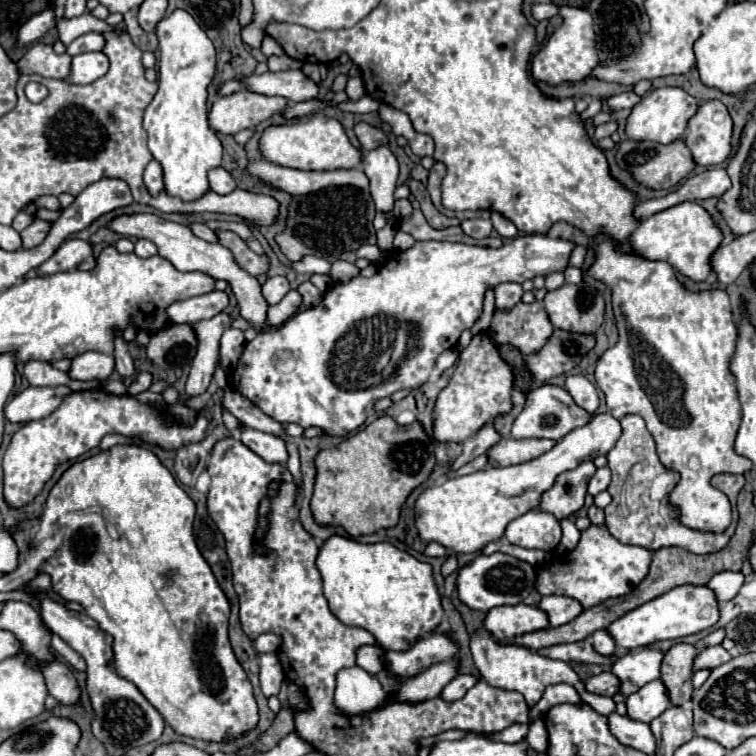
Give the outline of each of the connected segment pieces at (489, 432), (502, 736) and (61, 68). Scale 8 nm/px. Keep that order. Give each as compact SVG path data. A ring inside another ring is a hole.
M483 426L483 430L479 430L475 436L467 438L463 442L463 454L451 464L451 470L459 470L461 466L465 466L467 462L475 460L481 454L487 454L487 450L499 442L499 434L493 430L493 426Z
M513 724L501 732L496 732L492 735L484 733L483 735L496 742L517 743L522 739L525 739L528 731L528 724Z
M33 44L27 54L17 62L21 74L39 74L43 78L67 80L71 74L71 56L55 54L47 44Z

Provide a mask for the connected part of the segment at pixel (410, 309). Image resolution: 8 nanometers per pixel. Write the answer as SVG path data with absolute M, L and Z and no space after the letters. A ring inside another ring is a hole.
M545 234L517 236L501 248L435 240L415 242L403 252L393 252L393 256L379 266L375 276L357 276L349 282L339 282L325 292L319 306L297 312L297 316L289 318L281 328L259 332L255 340L245 344L237 370L229 376L229 384L235 380L235 390L281 424L295 422L303 428L321 428L327 436L347 436L367 420L379 398L387 398L397 390L419 388L429 380L437 356L443 350L455 348L461 332L471 328L479 318L487 290L501 282L517 280L521 284L537 274L547 276L565 270L571 250L573 242ZM533 258L539 258L539 270L529 266Z

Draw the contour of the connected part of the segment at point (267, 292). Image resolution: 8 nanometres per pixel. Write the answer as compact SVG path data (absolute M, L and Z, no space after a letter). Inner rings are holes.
M273 276L263 284L263 296L269 304L281 302L289 290L291 288L289 288L289 282L285 276Z

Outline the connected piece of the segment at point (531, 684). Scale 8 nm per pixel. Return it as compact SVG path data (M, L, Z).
M475 630L471 634L471 652L473 652L473 660L475 660L475 666L479 668L481 672L481 678L491 684L491 686L497 686L497 688L505 688L505 690L517 690L525 696L527 704L533 706L543 690L549 686L549 684L557 684L557 682L567 682L571 684L583 702L587 702L593 710L597 710L599 714L603 716L609 716L615 712L615 700L609 698L609 696L599 696L599 694L591 694L587 692L585 688L585 682L579 678L579 674L567 664L567 662L561 662L561 660L551 660L547 656L541 656L537 652L531 652L529 648L525 646L519 646L519 644L501 644L497 642L487 630Z

